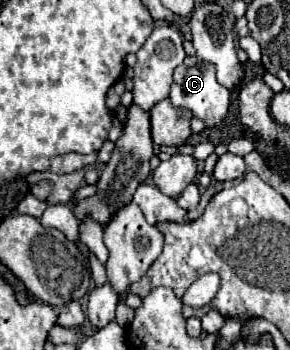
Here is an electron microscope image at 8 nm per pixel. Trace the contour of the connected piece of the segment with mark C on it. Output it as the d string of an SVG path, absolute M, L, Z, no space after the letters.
M187 56L183 64L175 68L173 74L173 84L171 84L171 94L169 94L173 106L181 106L193 112L193 116L205 120L207 126L217 126L227 114L229 108L229 90L221 86L215 78L215 68L213 64L197 58L197 56Z

